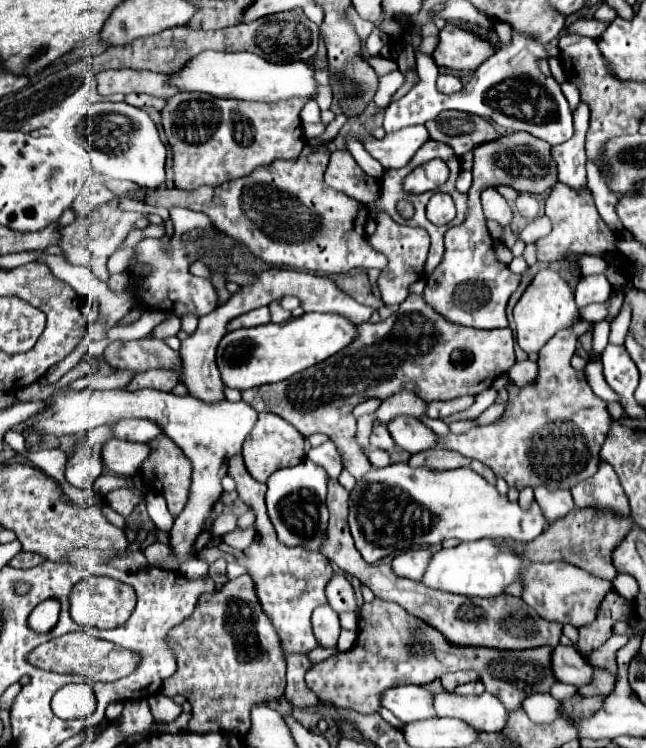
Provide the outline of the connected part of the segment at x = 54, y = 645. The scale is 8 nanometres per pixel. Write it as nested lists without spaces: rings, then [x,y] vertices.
[[[72,632],[72,634],[64,634],[58,638],[52,638],[46,644],[40,644],[38,648],[34,648],[28,658],[26,658],[32,666],[46,670],[46,672],[58,672],[58,674],[80,674],[92,682],[112,682],[118,678],[124,678],[128,674],[132,674],[138,664],[140,664],[140,654],[126,650],[118,644],[106,642],[106,640],[96,640],[94,636],[88,636],[86,632]]]

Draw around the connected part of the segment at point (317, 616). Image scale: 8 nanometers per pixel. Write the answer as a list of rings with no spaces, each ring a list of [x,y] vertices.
[[[328,604],[314,610],[312,626],[314,626],[314,636],[320,646],[324,648],[336,646],[336,640],[340,634],[340,622],[338,622],[338,614]]]

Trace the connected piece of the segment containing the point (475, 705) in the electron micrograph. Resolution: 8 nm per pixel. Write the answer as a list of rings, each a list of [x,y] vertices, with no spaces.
[[[440,692],[434,694],[432,702],[438,716],[458,718],[476,732],[500,732],[508,720],[508,712],[502,702],[488,692],[480,696],[458,696]]]

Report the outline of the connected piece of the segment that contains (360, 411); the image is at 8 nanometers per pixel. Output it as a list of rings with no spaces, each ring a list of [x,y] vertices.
[[[378,398],[364,400],[362,404],[358,404],[358,406],[354,408],[354,416],[356,416],[356,418],[360,418],[360,416],[364,416],[364,414],[372,414],[372,412],[376,412],[376,410],[378,410],[378,406],[380,406],[380,400],[378,400]]]

